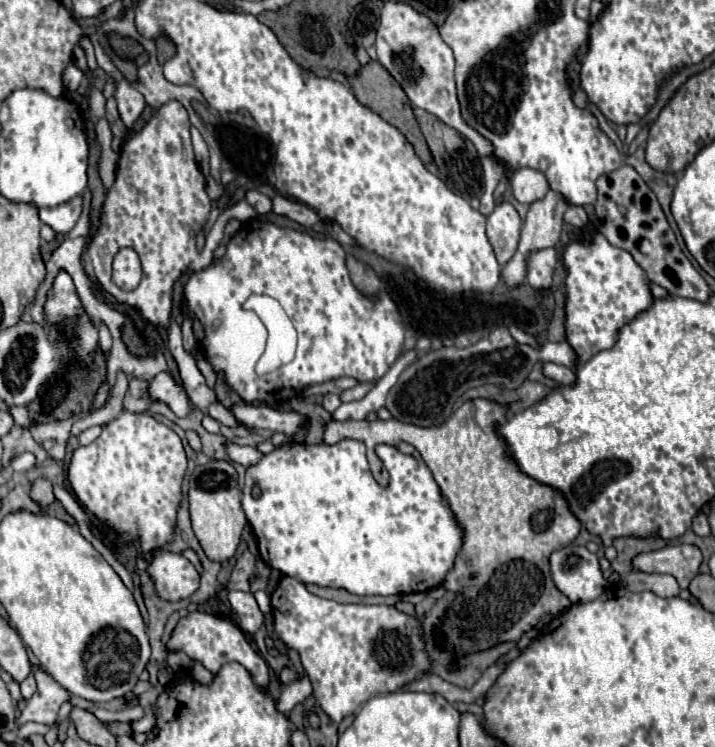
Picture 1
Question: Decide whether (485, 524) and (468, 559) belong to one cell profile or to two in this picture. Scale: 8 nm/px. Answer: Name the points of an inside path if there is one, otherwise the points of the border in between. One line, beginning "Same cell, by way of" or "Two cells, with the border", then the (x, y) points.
Same cell, by way of (472, 541)

